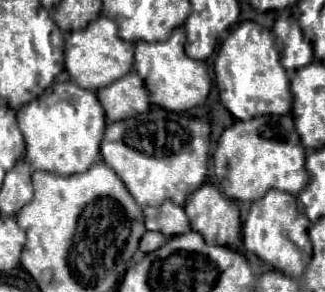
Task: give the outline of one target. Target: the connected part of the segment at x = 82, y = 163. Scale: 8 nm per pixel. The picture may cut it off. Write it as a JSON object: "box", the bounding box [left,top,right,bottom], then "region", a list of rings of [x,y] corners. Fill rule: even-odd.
{"box":[16,84,106,174],"region":[[[54,84],[48,94],[32,100],[16,112],[18,126],[26,140],[26,162],[34,170],[54,174],[86,172],[100,158],[100,140],[104,134],[106,118],[96,92],[84,90],[78,84]]]}

